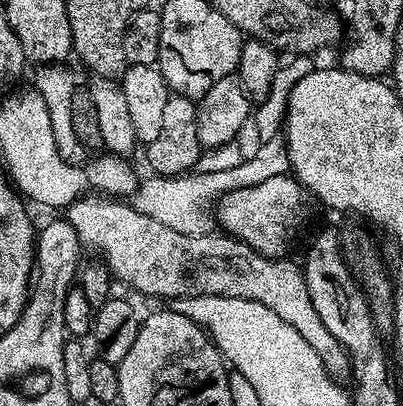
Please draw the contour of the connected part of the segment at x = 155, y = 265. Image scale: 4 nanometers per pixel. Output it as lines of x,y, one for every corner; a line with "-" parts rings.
84,195
67,206
66,219
71,223
81,246
85,250
93,249
95,255
108,268
111,276
134,290
148,297
237,297
238,299
250,299
254,303
262,303
262,307
270,307
278,319
290,323
314,351
318,351
318,359
326,367
326,371
334,379
347,378
350,373
350,358
344,350
344,345
333,335
326,323
318,317
318,311
314,309
314,303
310,303
310,291
306,287
304,270
289,259
277,259
275,257
263,257
261,253
254,251
248,244
244,244
236,238
222,233
218,235
194,235
182,233
158,217
146,215
140,209
136,209
131,203
125,203
120,199
101,199
96,195

